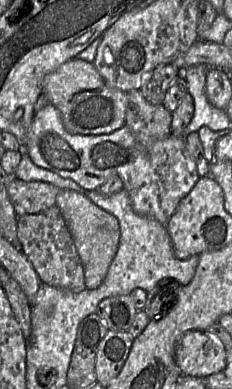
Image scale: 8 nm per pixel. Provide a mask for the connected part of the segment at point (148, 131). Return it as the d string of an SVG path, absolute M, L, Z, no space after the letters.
M141 90L128 93L125 126L142 145L148 145L171 135L172 113L164 104L152 104Z

